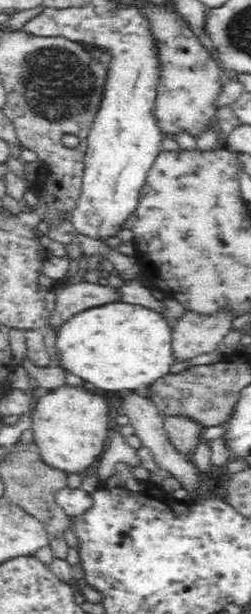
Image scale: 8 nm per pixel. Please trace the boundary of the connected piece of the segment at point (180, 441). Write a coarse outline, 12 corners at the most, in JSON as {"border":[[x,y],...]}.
{"border":[[181,416],[164,418],[166,440],[191,457],[203,426]]}

